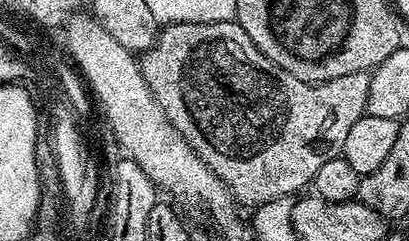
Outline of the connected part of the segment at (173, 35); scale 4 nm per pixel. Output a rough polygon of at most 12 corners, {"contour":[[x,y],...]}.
{"contour":[[236,20],[163,25],[153,99],[244,210],[294,198],[365,116]]}

